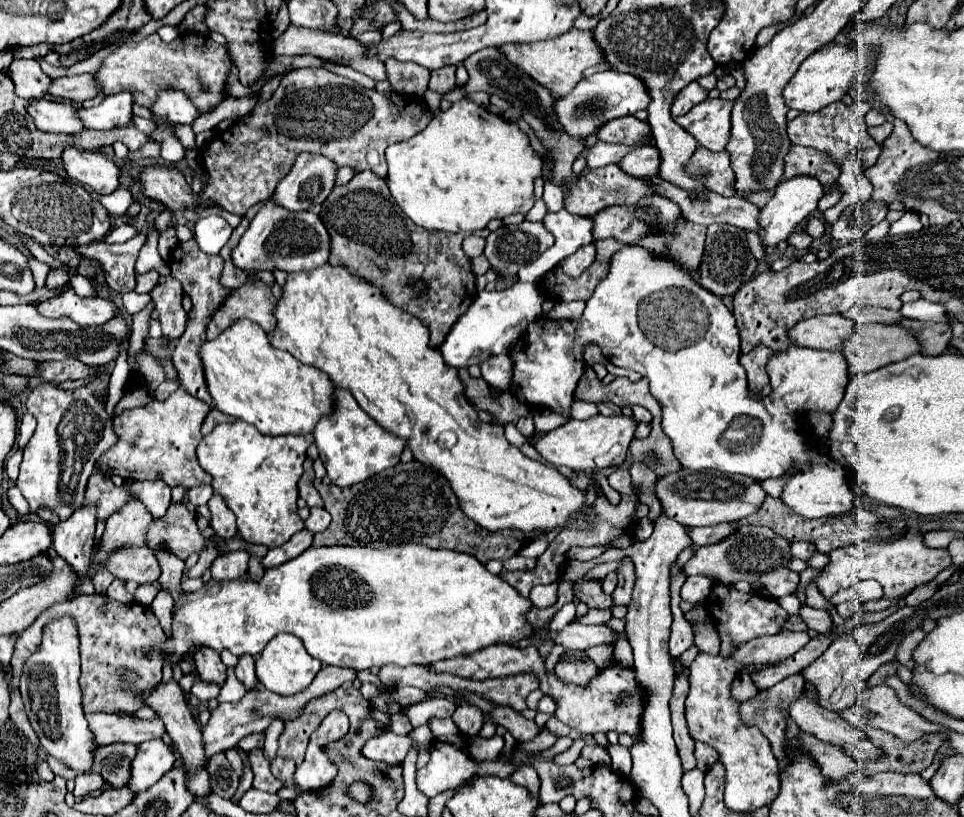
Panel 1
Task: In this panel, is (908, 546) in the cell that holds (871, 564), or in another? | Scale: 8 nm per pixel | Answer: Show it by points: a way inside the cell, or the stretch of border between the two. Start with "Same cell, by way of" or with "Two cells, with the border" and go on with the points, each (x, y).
Same cell, by way of (887, 551)

